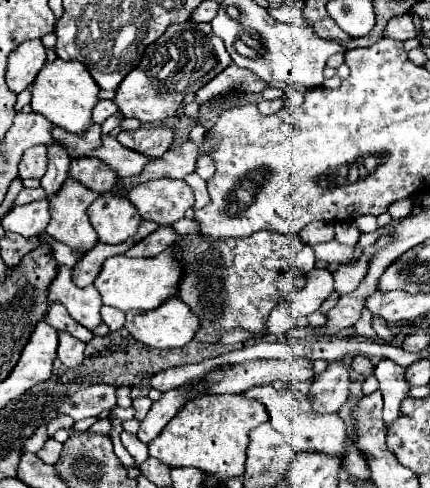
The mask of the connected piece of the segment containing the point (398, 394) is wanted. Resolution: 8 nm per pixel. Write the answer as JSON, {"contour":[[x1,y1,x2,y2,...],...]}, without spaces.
{"contour":[[388,358,378,362,378,366,374,368,374,376,378,378,380,392,384,396,384,420,390,426,396,420,400,402,408,396,410,386,404,380,404,368]]}

